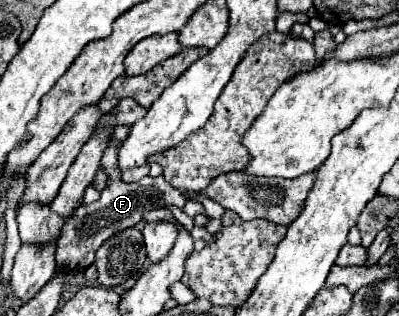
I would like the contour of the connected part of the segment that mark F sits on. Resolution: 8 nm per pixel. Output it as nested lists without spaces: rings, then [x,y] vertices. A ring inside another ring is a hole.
[[[144,177],[138,183],[122,183],[120,179],[112,181],[112,185],[108,189],[104,189],[100,193],[100,199],[92,205],[80,205],[74,213],[74,217],[70,217],[66,221],[66,225],[62,227],[62,237],[58,239],[58,249],[56,249],[56,265],[62,271],[74,271],[74,269],[86,269],[94,263],[94,253],[96,249],[114,233],[134,227],[142,215],[146,211],[152,209],[162,209],[164,205],[176,205],[176,207],[184,207],[186,197],[174,189],[172,185],[168,185],[164,181],[164,177]]]

